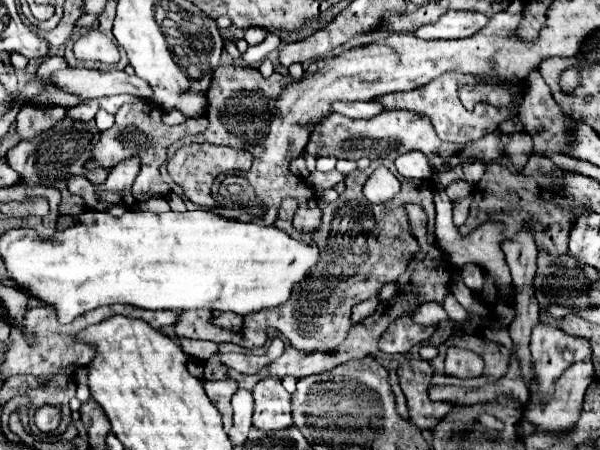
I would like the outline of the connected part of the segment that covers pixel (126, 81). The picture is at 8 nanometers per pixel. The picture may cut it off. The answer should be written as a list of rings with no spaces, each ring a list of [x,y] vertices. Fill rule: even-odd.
[[[65,68],[49,76],[53,86],[79,96],[81,100],[93,100],[113,94],[135,94],[151,98],[149,84],[139,76],[129,76],[123,70],[83,70],[83,68]]]

